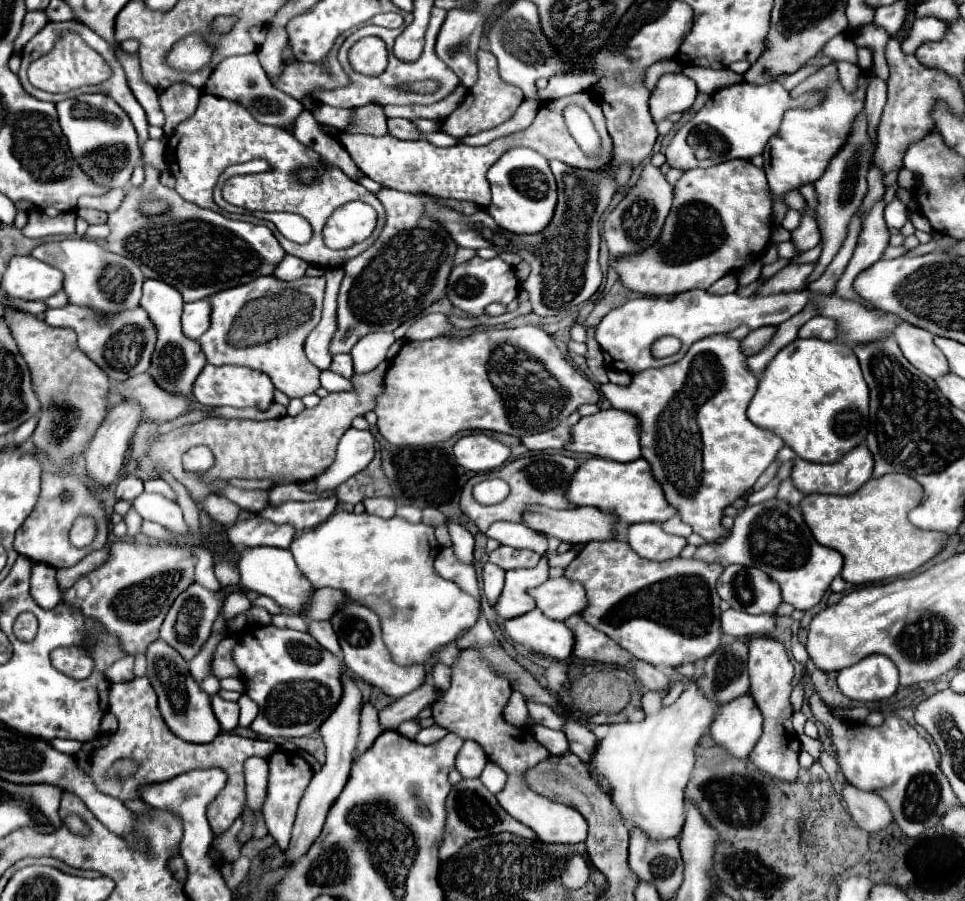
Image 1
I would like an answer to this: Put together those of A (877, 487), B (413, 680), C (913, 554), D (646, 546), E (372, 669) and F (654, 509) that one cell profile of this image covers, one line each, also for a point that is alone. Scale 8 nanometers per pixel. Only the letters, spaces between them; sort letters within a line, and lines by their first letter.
A C
B E
D
F

